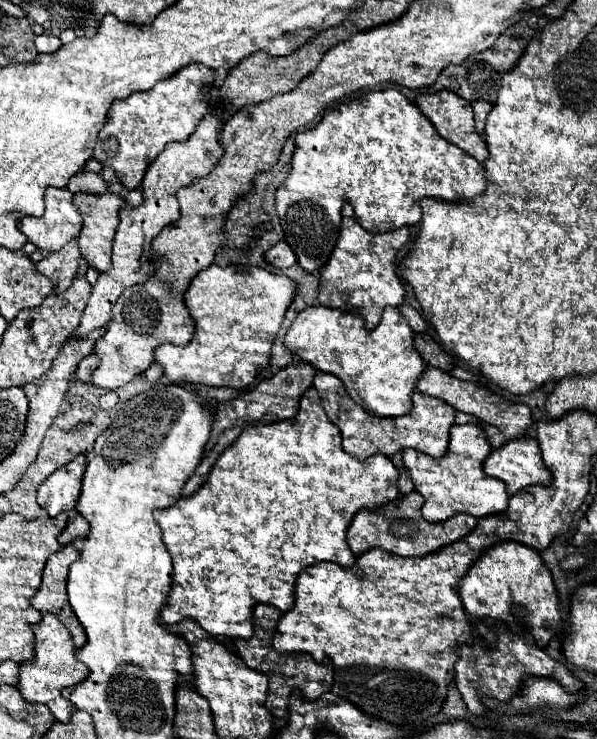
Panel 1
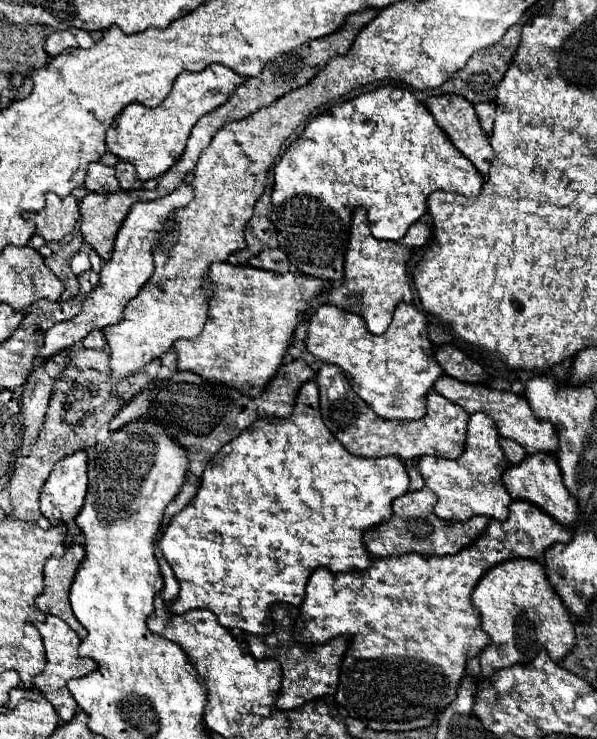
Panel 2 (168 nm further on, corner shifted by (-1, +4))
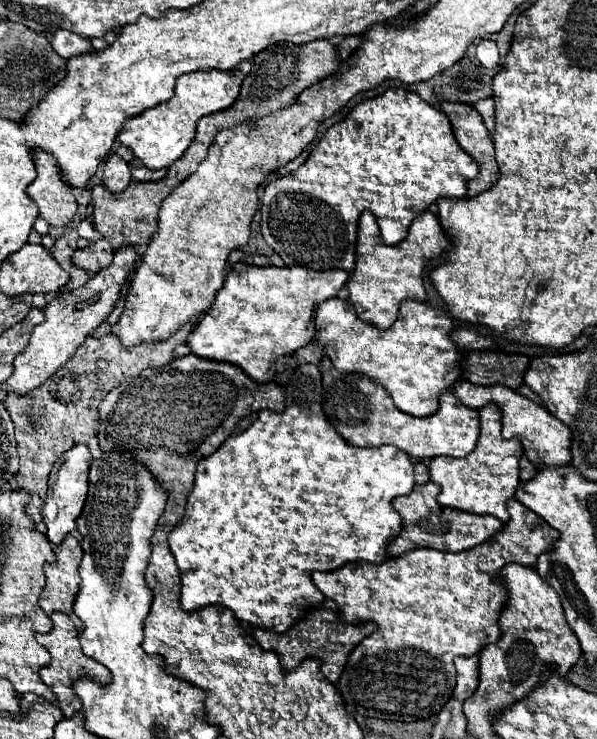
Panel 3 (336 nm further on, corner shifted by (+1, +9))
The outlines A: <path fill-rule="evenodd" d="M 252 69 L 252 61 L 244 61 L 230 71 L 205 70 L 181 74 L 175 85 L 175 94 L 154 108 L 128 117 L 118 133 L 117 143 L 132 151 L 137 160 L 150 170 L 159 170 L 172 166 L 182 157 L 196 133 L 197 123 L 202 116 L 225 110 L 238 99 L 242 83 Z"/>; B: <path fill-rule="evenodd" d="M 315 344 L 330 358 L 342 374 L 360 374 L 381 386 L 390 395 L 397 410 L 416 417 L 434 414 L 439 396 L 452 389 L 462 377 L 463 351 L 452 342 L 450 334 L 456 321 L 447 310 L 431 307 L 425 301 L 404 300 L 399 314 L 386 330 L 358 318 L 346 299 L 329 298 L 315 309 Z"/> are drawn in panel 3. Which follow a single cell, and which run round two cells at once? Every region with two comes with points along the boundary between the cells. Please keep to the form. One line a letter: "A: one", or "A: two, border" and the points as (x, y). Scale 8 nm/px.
A: one
B: one

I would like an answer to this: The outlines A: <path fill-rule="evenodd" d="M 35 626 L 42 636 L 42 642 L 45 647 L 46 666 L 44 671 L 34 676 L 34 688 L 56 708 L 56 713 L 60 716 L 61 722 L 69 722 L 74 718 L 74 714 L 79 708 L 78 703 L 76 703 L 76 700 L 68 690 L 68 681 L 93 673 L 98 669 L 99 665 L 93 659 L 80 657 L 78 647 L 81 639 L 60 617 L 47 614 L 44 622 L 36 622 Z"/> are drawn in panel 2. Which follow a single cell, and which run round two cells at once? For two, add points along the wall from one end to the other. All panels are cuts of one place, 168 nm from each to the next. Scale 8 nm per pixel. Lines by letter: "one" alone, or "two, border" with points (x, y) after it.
A: one

